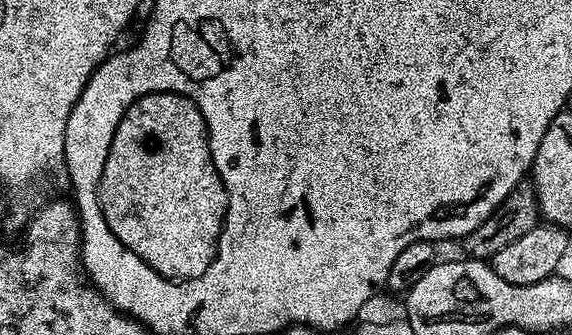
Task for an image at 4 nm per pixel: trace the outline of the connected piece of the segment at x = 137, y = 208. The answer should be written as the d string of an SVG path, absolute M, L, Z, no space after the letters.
M150 93L141 99L137 99L125 111L121 123L117 123L117 131L113 135L113 143L109 143L109 155L105 155L105 171L101 171L101 183L99 184L99 202L101 211L105 215L105 223L109 223L109 231L137 255L157 275L167 278L169 281L192 281L194 277L205 275L205 271L211 266L211 260L215 257L215 251L219 247L219 236L223 230L223 220L227 214L227 188L223 185L221 175L211 158L211 148L207 138L207 120L201 115L199 108L188 97L182 97L180 93Z

